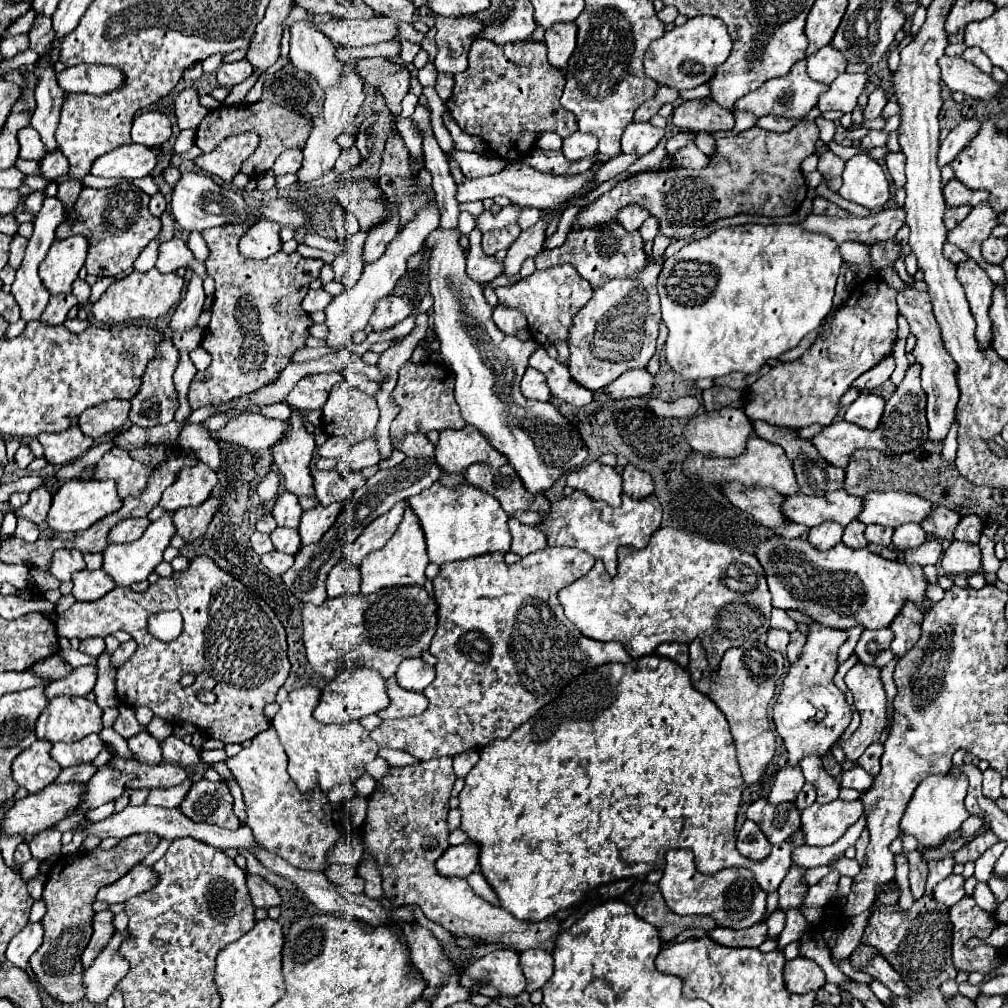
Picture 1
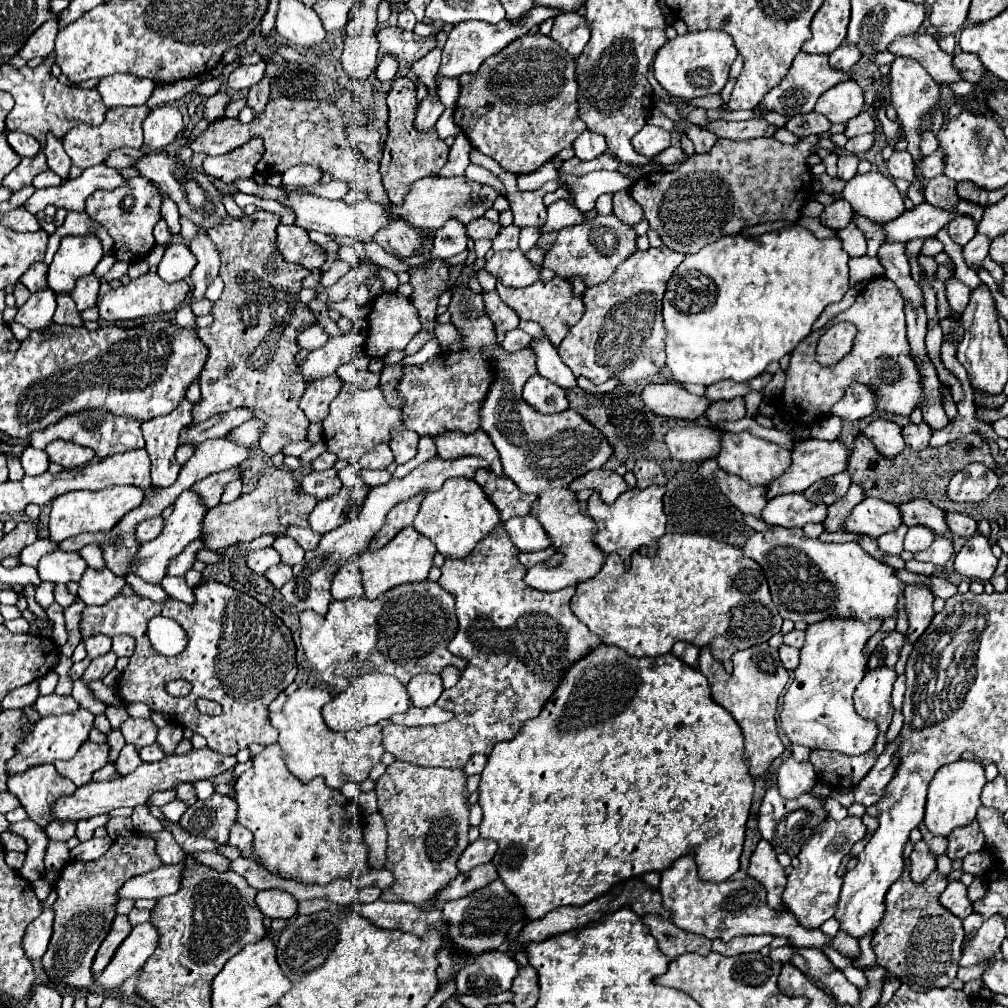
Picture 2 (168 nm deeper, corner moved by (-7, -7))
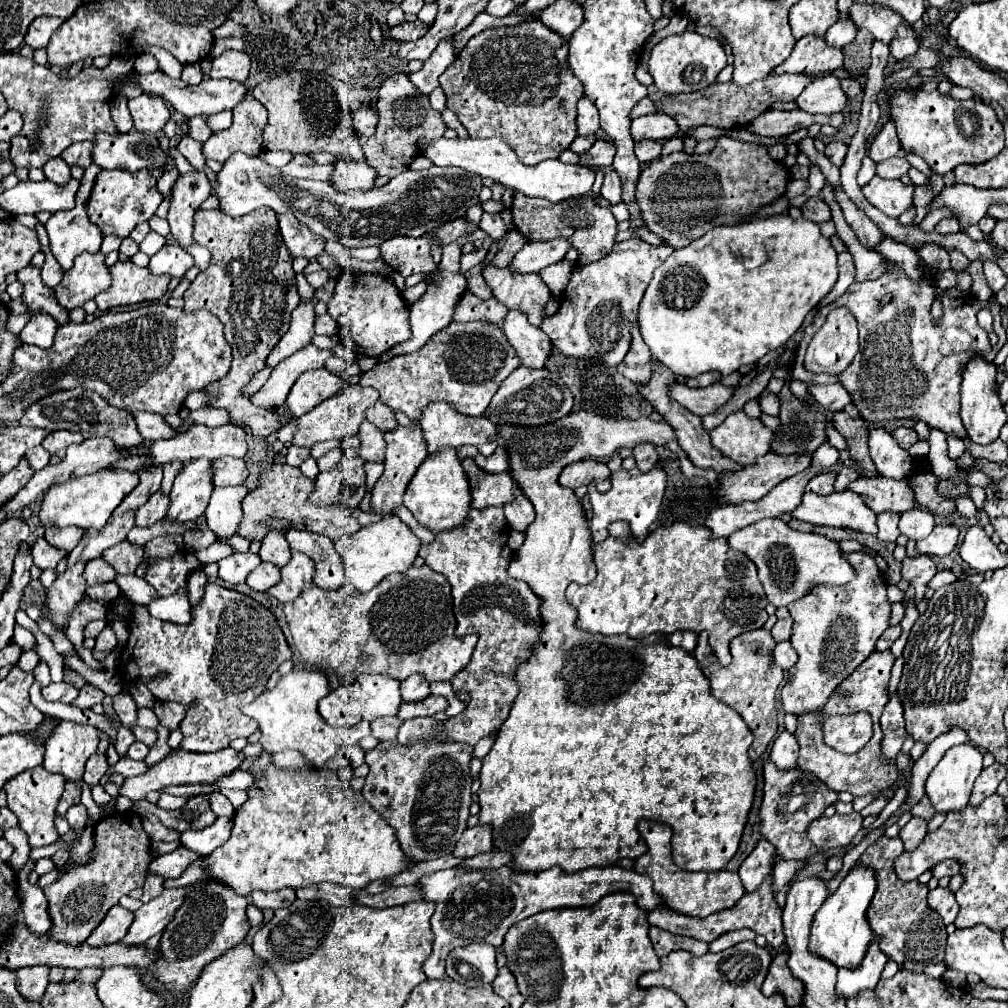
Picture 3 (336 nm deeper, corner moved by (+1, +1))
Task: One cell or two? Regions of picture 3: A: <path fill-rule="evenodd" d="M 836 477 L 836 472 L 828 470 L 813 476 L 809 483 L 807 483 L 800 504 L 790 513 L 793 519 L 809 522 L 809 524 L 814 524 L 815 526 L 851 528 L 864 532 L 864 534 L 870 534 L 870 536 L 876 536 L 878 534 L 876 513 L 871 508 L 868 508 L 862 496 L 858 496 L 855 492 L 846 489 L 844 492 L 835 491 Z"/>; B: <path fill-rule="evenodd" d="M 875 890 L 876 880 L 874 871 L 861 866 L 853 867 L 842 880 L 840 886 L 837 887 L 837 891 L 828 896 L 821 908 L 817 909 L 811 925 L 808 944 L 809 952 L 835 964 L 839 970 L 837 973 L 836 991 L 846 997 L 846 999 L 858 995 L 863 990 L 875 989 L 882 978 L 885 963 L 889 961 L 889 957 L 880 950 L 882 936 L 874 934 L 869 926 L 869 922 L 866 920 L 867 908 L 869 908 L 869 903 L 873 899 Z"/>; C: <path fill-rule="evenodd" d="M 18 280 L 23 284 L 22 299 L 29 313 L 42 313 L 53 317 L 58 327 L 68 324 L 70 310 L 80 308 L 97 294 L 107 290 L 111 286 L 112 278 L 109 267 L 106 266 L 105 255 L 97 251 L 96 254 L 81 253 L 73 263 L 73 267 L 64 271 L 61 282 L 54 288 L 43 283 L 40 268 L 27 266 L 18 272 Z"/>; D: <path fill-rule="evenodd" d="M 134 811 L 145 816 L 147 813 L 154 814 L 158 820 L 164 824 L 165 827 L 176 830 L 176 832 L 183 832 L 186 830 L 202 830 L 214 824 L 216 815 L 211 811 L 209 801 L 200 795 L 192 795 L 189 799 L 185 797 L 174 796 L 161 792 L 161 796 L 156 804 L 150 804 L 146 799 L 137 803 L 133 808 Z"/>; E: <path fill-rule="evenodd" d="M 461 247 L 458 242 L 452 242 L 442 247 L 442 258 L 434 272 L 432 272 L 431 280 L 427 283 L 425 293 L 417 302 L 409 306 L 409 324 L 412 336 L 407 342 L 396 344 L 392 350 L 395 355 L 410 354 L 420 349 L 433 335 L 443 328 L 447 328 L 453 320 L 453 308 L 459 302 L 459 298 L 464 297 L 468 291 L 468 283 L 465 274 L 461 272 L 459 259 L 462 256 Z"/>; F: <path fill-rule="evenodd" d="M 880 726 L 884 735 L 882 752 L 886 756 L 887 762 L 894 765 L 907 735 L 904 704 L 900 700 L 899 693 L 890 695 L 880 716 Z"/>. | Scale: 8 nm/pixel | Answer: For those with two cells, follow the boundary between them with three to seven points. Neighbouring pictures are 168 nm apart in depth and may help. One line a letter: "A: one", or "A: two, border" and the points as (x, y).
A: two, border (834, 491), (826, 495), (820, 495), (812, 491), (805, 492)
B: two, border (873, 932), (862, 960), (851, 969), (839, 970)
C: two, border (54, 288), (56, 301), (68, 311)
D: two, border (187, 800), (181, 807), (176, 809), (165, 809), (155, 805)
E: one
F: one

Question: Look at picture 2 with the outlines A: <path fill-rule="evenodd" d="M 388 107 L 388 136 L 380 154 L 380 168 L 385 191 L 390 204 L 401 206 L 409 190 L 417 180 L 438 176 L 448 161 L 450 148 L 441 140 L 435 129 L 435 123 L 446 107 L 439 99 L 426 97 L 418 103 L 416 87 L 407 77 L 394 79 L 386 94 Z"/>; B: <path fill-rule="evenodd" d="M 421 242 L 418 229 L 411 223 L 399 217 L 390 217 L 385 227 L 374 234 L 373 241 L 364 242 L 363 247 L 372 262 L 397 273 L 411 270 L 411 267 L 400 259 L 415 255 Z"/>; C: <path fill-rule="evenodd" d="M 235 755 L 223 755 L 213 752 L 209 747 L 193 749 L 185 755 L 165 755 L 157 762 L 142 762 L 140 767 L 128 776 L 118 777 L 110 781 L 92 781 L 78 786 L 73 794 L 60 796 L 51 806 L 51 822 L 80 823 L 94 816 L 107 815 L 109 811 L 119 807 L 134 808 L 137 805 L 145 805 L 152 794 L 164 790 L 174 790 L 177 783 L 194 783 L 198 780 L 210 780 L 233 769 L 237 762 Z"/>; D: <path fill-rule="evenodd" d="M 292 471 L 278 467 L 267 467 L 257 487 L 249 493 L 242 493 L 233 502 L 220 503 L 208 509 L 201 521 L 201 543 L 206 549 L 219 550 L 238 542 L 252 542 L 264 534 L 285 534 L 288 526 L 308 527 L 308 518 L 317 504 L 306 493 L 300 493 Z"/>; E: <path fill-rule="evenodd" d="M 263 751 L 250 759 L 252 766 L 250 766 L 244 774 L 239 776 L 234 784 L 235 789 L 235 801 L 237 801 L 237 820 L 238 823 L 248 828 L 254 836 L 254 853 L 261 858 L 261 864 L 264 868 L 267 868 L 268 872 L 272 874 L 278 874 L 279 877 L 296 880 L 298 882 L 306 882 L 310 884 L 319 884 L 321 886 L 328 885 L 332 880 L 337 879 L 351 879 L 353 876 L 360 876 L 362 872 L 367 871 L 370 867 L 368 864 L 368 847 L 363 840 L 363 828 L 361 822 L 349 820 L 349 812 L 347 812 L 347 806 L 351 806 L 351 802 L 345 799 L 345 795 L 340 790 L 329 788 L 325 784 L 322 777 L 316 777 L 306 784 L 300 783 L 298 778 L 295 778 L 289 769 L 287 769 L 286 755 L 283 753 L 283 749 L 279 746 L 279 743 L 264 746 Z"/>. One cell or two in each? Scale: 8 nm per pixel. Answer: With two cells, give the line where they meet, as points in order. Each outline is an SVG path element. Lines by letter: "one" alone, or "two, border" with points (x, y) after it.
A: two, border (419, 103), (414, 113), (413, 126), (423, 133), (433, 131)
B: two, border (373, 241), (376, 241), (389, 253), (400, 258)
C: one
D: one
E: one

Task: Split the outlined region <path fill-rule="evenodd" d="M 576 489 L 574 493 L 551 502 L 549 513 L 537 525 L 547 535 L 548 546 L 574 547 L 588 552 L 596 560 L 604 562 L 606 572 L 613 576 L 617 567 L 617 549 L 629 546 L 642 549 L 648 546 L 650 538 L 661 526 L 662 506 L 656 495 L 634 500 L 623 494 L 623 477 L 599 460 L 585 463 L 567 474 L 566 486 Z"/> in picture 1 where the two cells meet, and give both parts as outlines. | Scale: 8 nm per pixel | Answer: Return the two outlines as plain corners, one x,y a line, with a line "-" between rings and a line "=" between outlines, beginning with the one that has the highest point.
599,460
571,470
567,474
568,485
612,507
619,507
622,502
622,475
614,467
606,466
=
575,490
571,495
551,502
549,513
543,516
543,521
537,528
546,533
548,546
574,547
588,552
596,560
604,562
606,572
613,576
617,573
618,547
647,547
654,531
661,527
662,516
662,506
654,494
641,500
634,500
623,494
620,506
612,507
605,502
592,499
585,491

